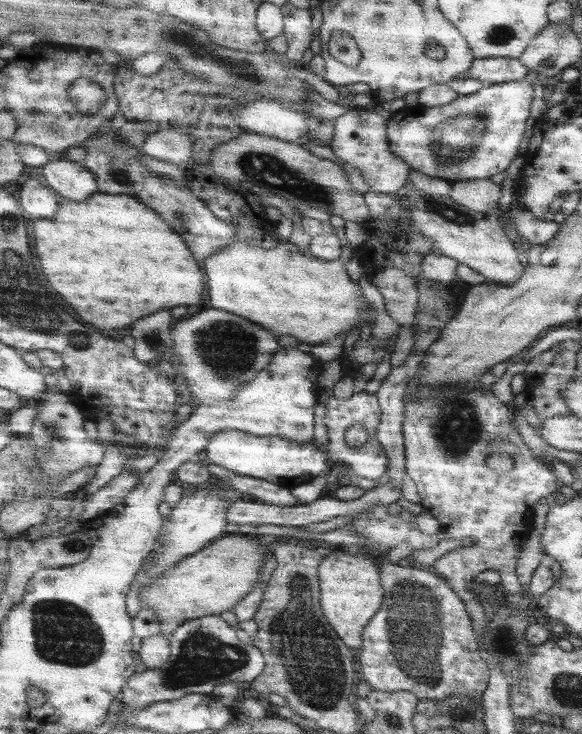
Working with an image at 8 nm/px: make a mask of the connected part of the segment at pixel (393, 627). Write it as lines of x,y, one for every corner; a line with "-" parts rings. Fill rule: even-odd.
353,548
357,556
373,558
375,564
381,568
385,602
381,612
371,620
363,634
363,648
359,650
361,660
361,678
371,686
371,690
385,690
385,692
413,692
427,700
445,700
457,694
469,694
473,698
483,700
483,692
487,692
491,682
491,666
487,658
483,658
481,650
481,636
475,628
475,620
467,602
455,592
451,582
435,576
419,566
399,566
389,562
385,552
367,552
363,548

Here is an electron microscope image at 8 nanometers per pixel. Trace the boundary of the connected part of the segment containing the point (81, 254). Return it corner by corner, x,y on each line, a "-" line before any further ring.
97,192
85,202
61,204
53,220
35,220
35,238
31,240
47,282
75,310
79,320
91,322
91,326
99,332
127,328
135,320
159,312
151,308
199,304
205,290
205,274
183,238
151,208
133,200
133,196

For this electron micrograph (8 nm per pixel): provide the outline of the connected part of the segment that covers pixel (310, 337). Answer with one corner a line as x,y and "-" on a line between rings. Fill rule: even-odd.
237,240
231,246
223,248
221,252
205,260
207,288
209,288
209,298
211,298
209,306
213,306
215,310
231,312
235,316
257,322
259,326
265,326
277,336
297,336
305,344
319,346
327,340
333,340
341,332
347,334
353,326
359,326
359,328
365,326
365,322
369,320
367,300
363,298
363,290
347,274
347,262
351,262
355,254
357,250
345,244
343,256
339,260
325,262
311,256
309,252
301,252
297,246
293,246
287,240
281,240
279,246
271,250

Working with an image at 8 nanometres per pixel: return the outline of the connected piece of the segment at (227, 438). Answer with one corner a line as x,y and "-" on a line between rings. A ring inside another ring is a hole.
225,428
217,434
211,436
209,446
207,446
207,462
227,468
239,476
249,476
249,478
259,478
259,480
269,480
273,484
281,484
283,488
295,488
301,484
311,482
317,476
329,474
331,462
329,454
321,452
313,444
299,444
295,440
283,438
283,436
251,436
247,432
231,430

